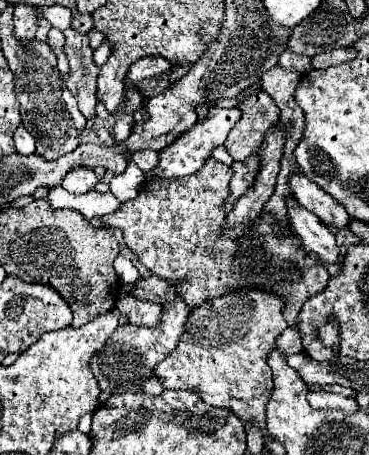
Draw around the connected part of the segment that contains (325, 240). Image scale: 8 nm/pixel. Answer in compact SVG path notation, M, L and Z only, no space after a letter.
M285 199L285 205L289 207L289 223L301 237L305 251L315 253L323 263L337 263L339 247L335 245L335 237L327 231L321 219L301 207L301 203L295 199Z

